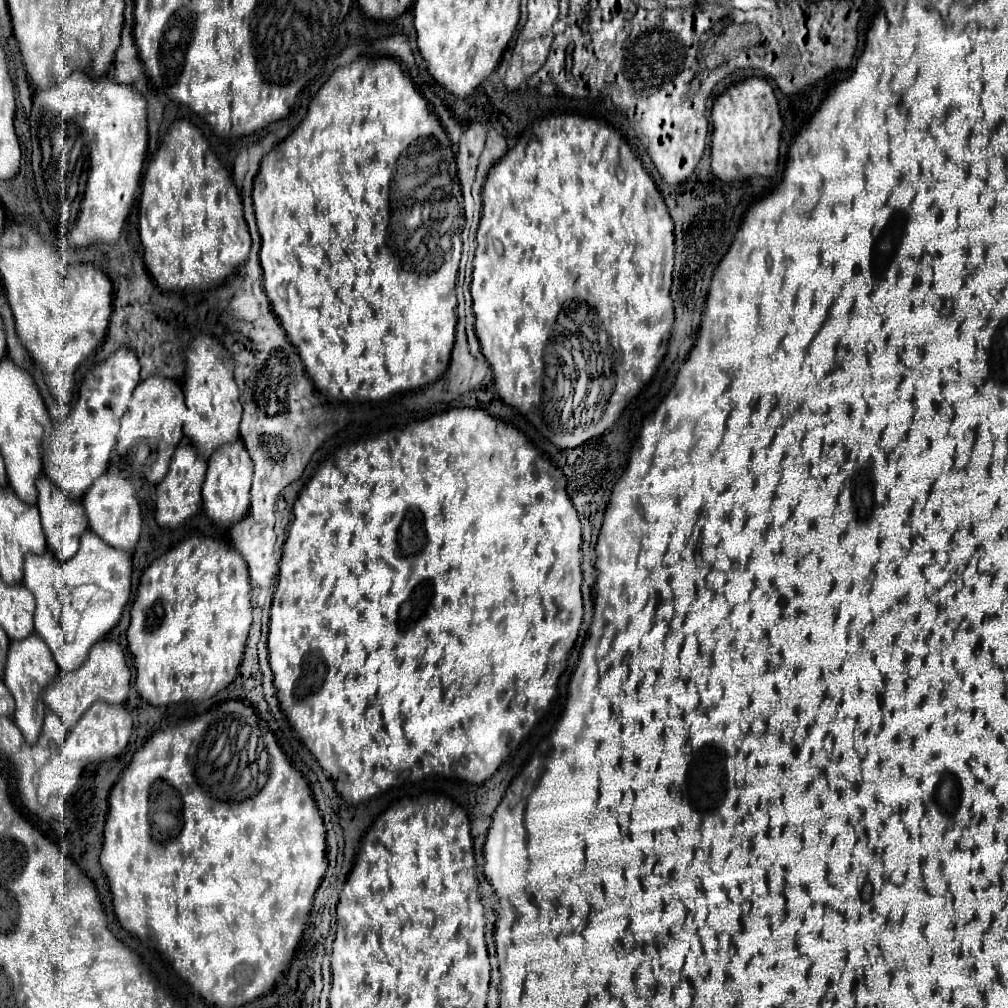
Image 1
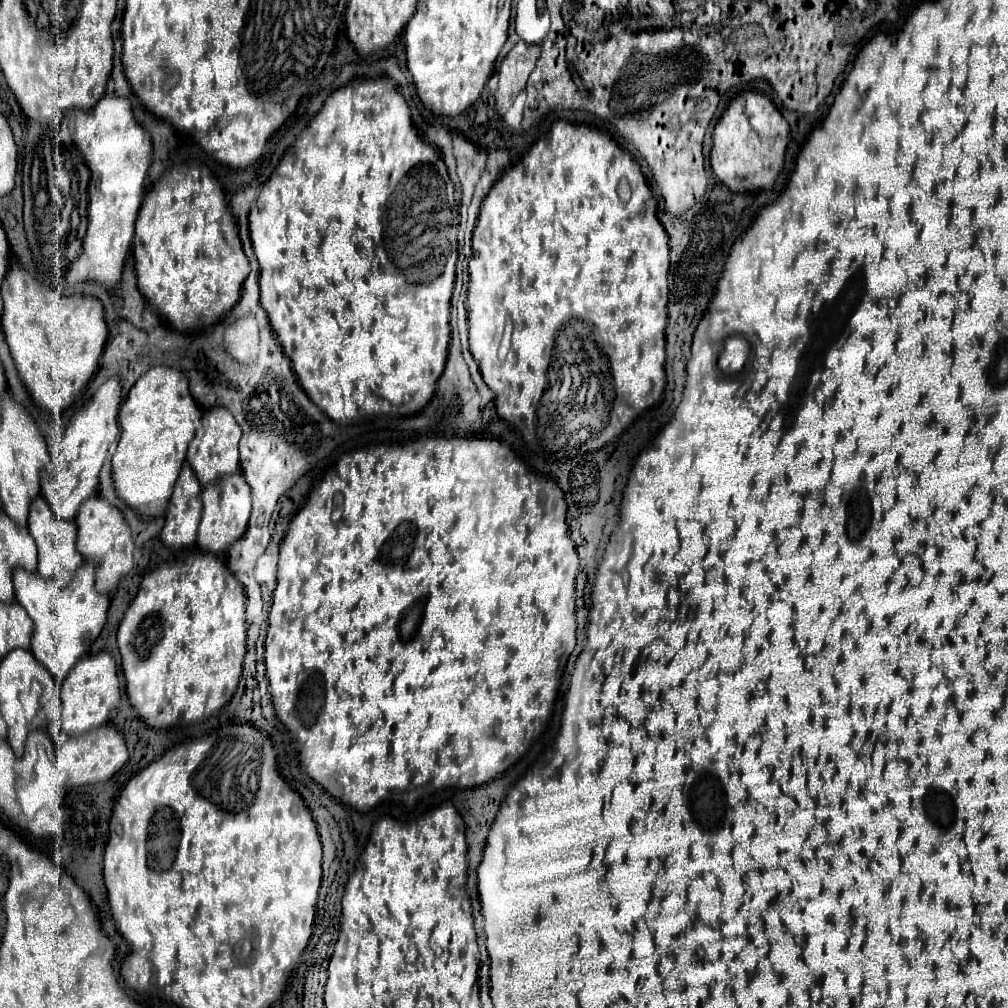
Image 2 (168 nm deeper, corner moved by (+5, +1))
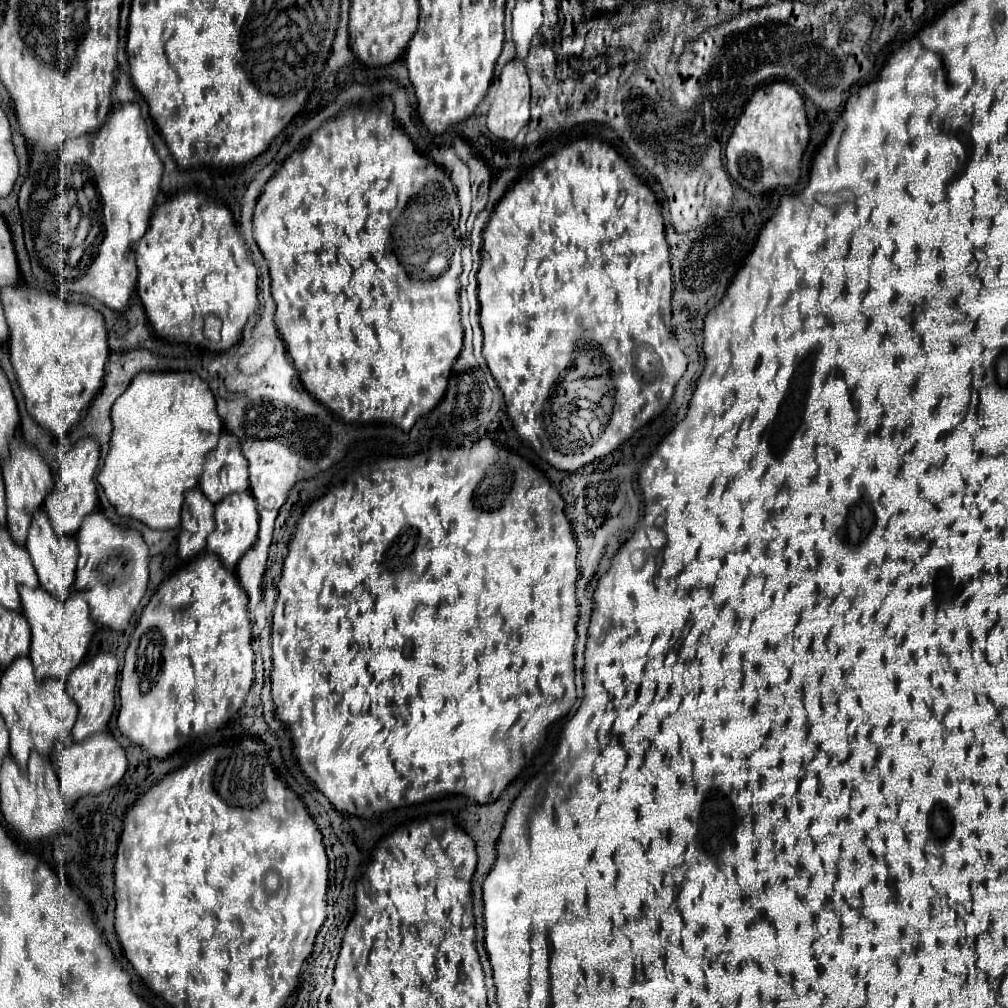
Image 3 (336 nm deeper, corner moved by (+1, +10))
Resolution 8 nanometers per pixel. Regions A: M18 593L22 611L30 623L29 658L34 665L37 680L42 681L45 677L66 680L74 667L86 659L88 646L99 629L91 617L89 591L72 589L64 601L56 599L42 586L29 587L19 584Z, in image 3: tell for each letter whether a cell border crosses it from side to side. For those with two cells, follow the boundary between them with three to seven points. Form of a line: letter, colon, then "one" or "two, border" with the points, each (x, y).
A: one

